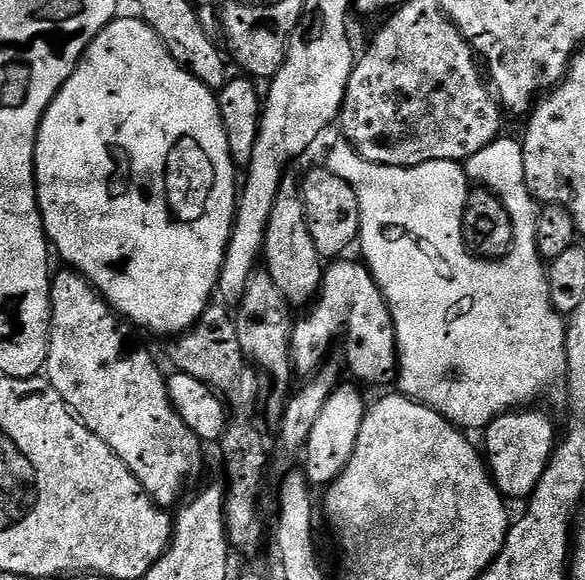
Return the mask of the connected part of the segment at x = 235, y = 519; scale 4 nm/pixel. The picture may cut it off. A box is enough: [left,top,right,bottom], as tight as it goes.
[167,303,267,553]

